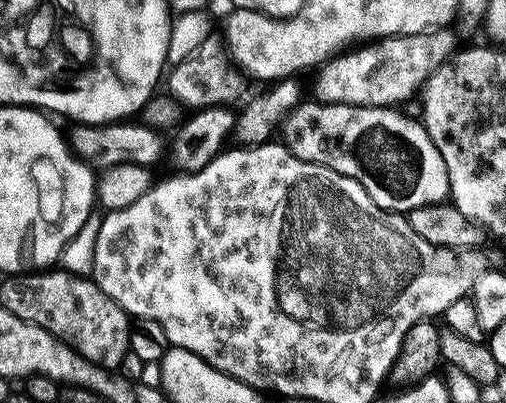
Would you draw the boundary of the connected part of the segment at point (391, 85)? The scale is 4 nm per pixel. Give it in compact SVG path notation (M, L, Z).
M445 28L428 30L425 34L398 34L396 38L381 38L368 41L358 48L352 48L318 67L315 78L314 101L349 104L350 106L390 106L398 107L399 102L410 103L411 97L418 95L427 78L442 62L447 61L457 49L457 43Z

